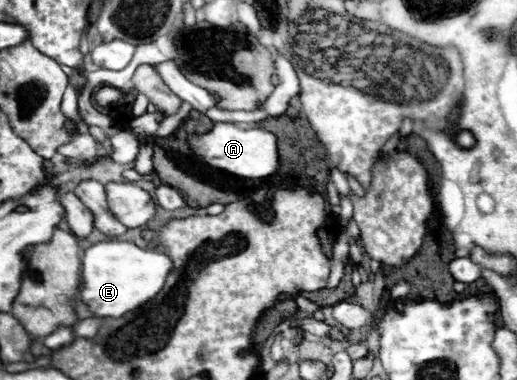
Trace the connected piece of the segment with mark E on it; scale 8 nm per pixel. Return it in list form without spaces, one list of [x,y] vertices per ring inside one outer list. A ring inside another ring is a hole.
[[[108,239],[90,245],[82,257],[82,289],[80,301],[98,317],[122,317],[126,311],[138,309],[150,301],[164,285],[172,261],[168,255],[154,249],[140,249],[134,243]]]

